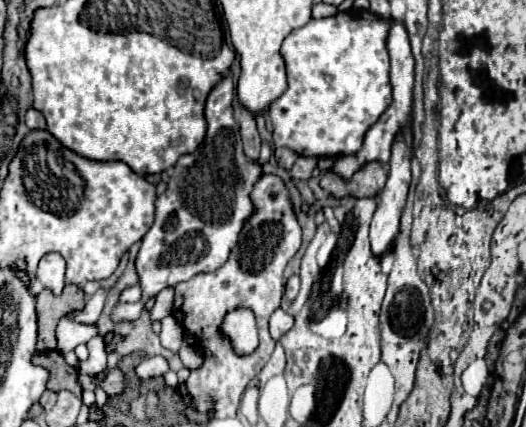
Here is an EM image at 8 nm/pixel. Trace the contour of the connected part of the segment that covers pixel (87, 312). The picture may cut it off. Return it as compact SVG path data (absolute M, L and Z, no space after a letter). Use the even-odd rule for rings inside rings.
M99 289L99 291L85 303L85 307L83 307L81 311L69 311L69 315L65 315L65 317L73 319L73 321L77 321L77 323L83 323L83 325L95 325L97 319L99 319L99 315L101 315L105 297L107 297L107 293L105 293L103 289Z

